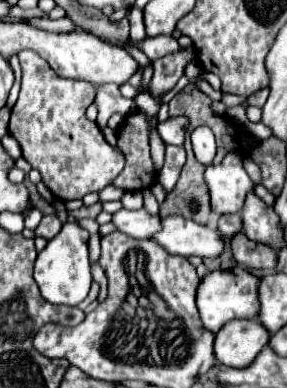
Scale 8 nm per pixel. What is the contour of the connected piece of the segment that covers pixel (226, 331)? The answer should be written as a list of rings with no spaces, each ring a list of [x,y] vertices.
[[[257,320],[227,322],[215,336],[215,358],[229,368],[245,368],[269,342],[271,334]]]

